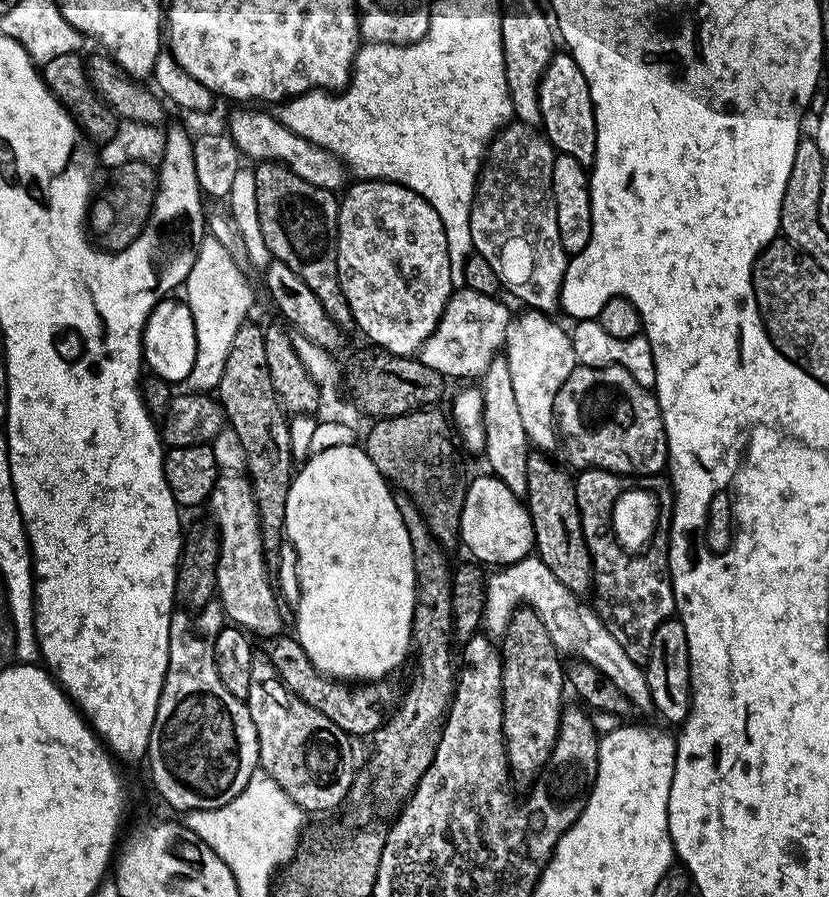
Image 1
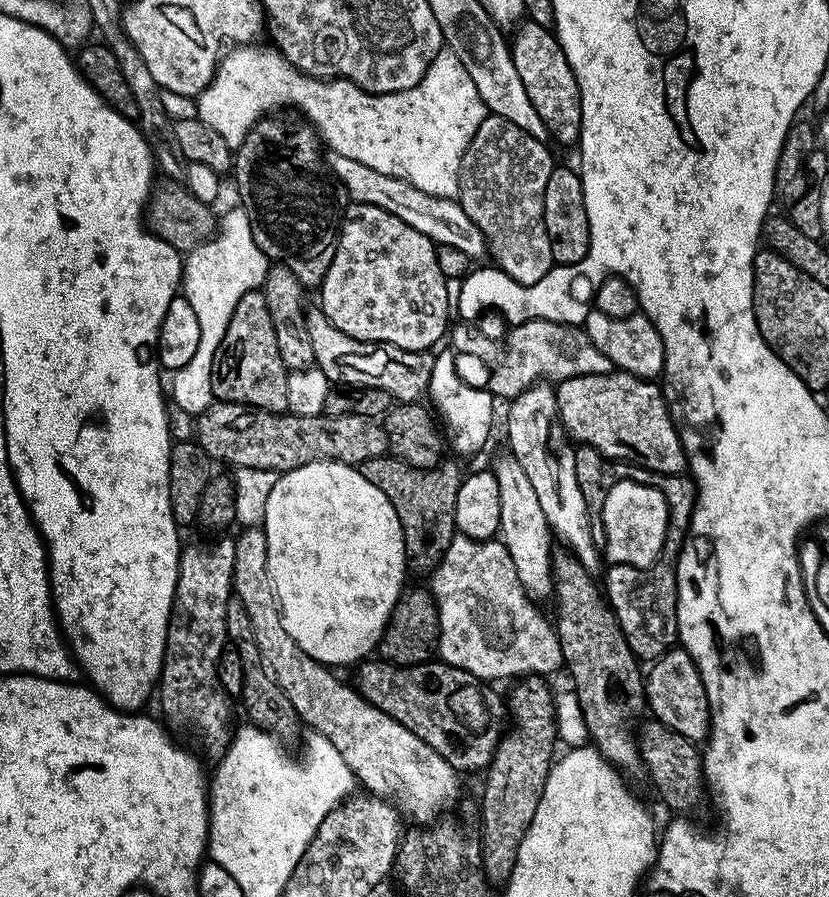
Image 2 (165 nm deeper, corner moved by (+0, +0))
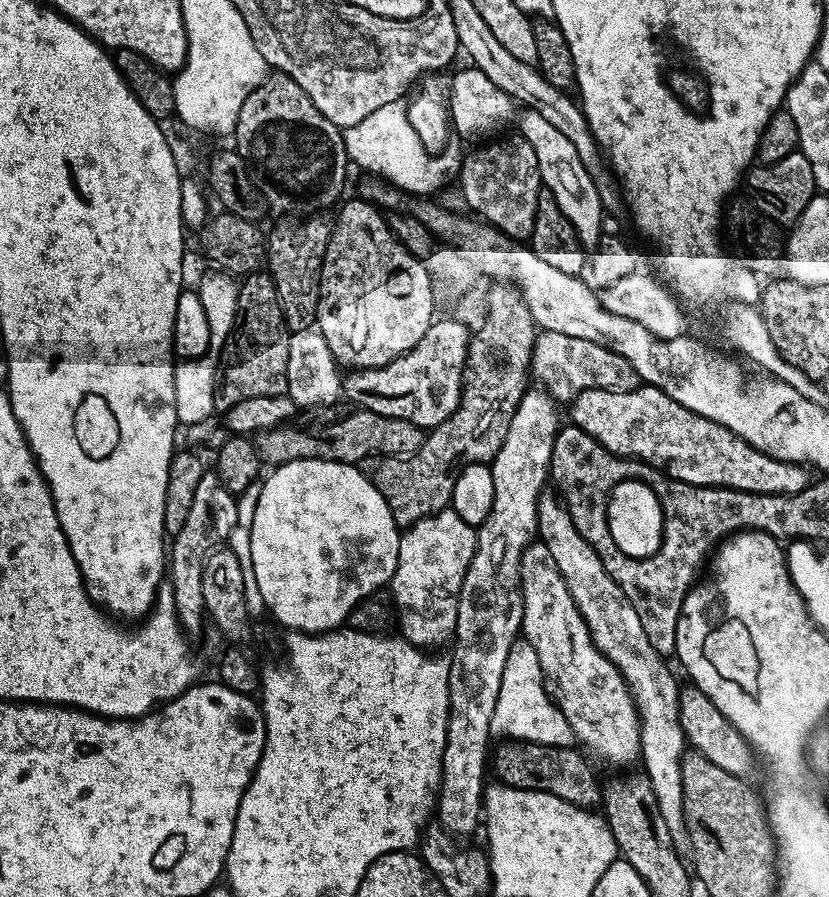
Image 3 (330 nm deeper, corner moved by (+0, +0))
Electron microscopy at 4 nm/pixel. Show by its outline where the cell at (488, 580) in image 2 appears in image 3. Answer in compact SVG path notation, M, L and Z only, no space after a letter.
M450 506L401 531L398 566L390 581L390 600L398 620L400 616L398 632L403 639L418 648L432 650L435 644L447 645L455 637L458 598L475 549L476 528L462 522Z

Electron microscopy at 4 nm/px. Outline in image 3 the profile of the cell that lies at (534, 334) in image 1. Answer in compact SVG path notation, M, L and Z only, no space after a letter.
M552 490L540 493L536 501L536 523L538 540L550 550L554 558L554 566L558 566L558 574L566 582L566 590L570 590L570 598L578 606L586 626L590 630L592 640L614 662L614 666L622 674L622 678L632 691L636 703L636 712L640 716L640 756L643 773L648 777L654 790L654 798L658 802L658 810L666 822L672 835L672 843L684 846L688 843L688 831L684 825L684 803L682 802L682 758L686 751L684 731L680 725L680 689L676 684L676 676L668 669L669 661L650 646L650 638L646 638L646 630L642 630L642 621L638 618L634 606L630 606L630 598L622 594L618 582L606 574L606 566L602 566L602 558L594 554L590 542L578 534L570 514L564 508L564 501Z

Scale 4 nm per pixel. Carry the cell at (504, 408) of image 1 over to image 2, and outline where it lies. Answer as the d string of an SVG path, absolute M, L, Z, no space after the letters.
M503 454L496 460L494 471L498 482L498 506L500 507L500 530L498 538L510 550L510 558L514 558L514 568L518 570L518 578L528 595L537 602L551 597L554 592L552 583L552 554L554 537L552 527L546 522L546 514L542 514L542 505L538 502L538 494L530 478L526 478L526 470L518 466L518 462L510 454Z

